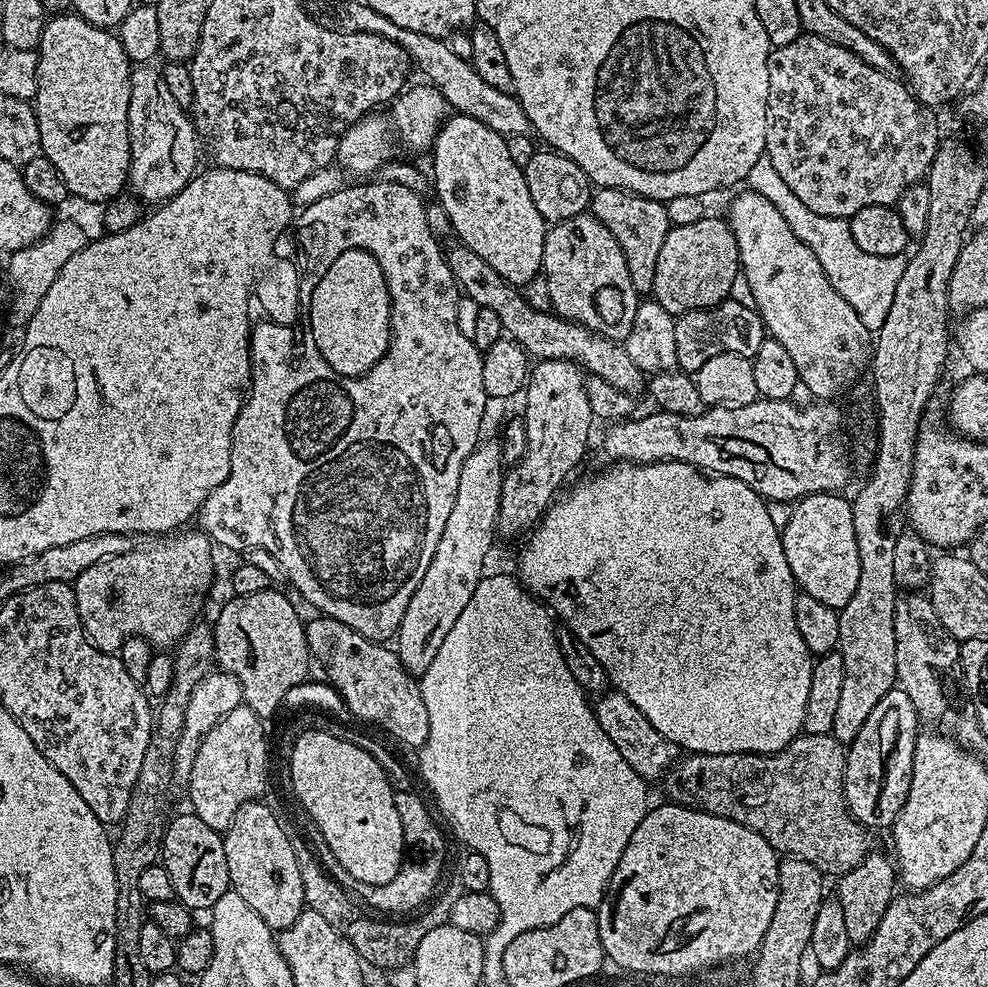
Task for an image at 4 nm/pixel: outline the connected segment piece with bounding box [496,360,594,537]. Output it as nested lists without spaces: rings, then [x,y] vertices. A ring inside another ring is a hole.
[[[542,360],[531,365],[526,387],[522,392],[526,454],[504,473],[500,509],[496,515],[496,531],[501,537],[516,536],[523,528],[531,529],[548,511],[550,505],[557,499],[558,493],[565,487],[563,486],[564,479],[579,466],[580,459],[588,448],[588,435],[592,432],[592,424],[594,425],[590,398],[586,398],[585,379],[585,373],[580,365],[572,363],[571,360]]]

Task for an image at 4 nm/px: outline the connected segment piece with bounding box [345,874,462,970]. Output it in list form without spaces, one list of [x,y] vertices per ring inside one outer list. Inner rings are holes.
[[[452,875],[450,882],[453,886],[444,895],[441,896],[440,894],[424,911],[421,911],[417,916],[405,919],[408,920],[406,922],[396,922],[400,920],[376,917],[382,919],[378,920],[370,918],[370,916],[364,916],[355,922],[345,936],[351,945],[354,946],[360,960],[369,967],[372,965],[384,968],[383,970],[395,970],[409,965],[416,955],[418,943],[422,942],[423,938],[426,938],[426,934],[437,929],[438,926],[451,923],[453,902],[458,899],[462,890],[459,886],[459,875]]]

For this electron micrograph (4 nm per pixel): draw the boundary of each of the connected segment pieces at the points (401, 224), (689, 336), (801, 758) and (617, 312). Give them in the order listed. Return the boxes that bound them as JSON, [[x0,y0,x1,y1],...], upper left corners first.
[[198,178,490,642],[674,298,766,374],[662,734,869,878],[542,214,641,342]]

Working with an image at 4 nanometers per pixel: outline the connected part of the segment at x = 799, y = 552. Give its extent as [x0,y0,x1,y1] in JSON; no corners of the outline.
[780,492,860,610]

